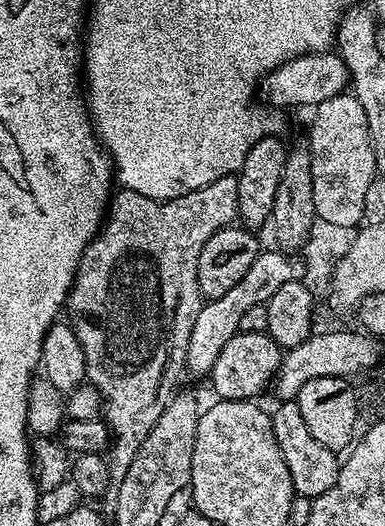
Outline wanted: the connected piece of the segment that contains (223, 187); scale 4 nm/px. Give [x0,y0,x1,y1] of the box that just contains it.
[66,175,237,482]

